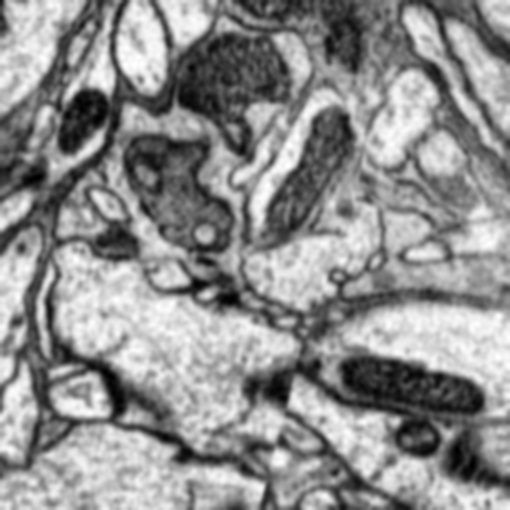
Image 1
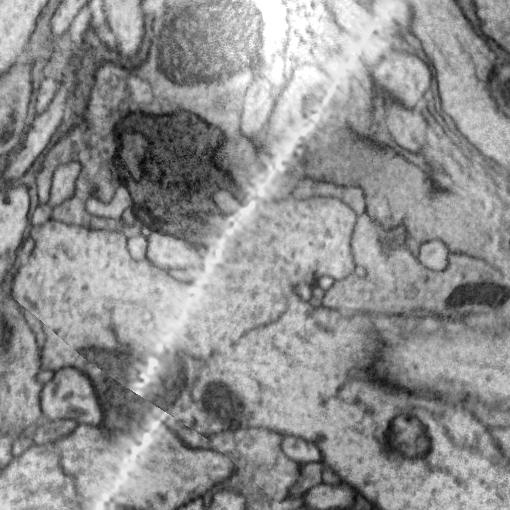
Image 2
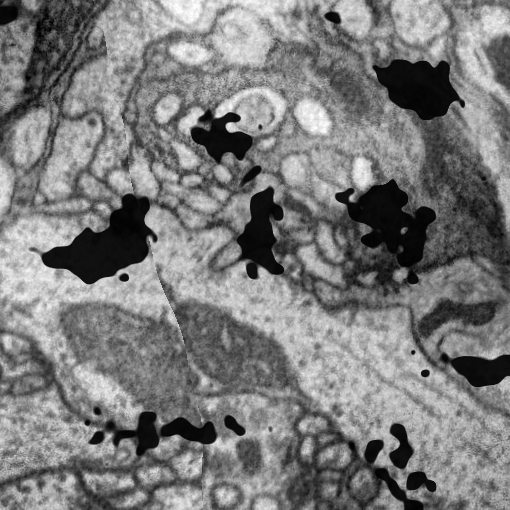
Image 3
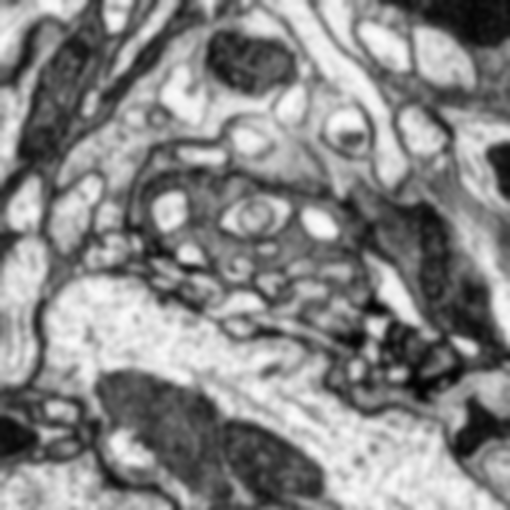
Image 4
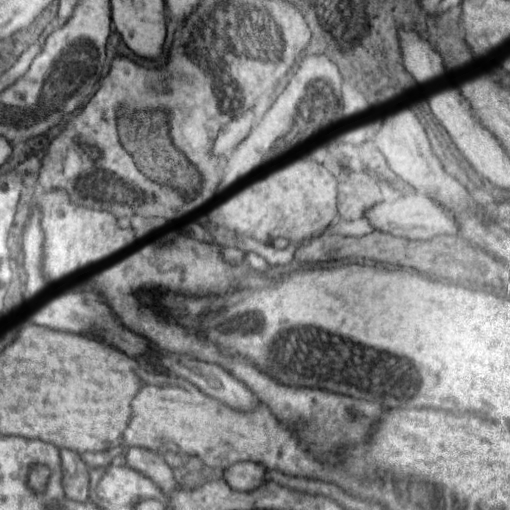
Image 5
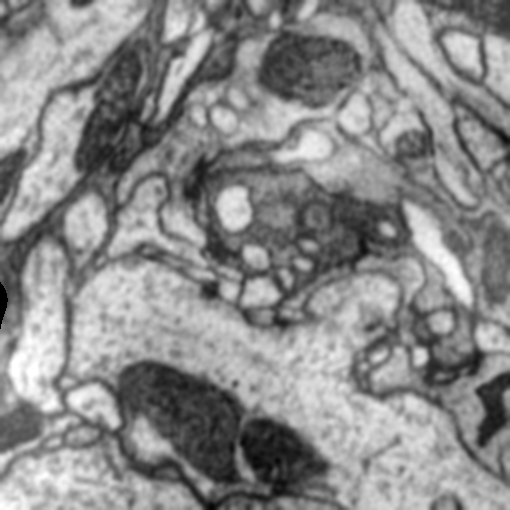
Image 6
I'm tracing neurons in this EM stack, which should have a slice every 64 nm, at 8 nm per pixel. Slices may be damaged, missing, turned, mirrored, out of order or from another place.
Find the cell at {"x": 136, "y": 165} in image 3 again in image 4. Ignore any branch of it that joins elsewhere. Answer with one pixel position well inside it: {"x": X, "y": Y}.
{"x": 189, "y": 297}

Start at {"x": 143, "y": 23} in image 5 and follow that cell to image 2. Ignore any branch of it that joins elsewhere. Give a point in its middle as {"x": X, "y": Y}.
{"x": 116, "y": 0}

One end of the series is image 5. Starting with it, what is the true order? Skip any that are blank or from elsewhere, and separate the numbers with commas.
5, 1, 2, 6, 4, 3

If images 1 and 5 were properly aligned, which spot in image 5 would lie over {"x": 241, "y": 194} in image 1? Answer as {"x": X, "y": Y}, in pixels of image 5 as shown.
{"x": 228, "y": 153}

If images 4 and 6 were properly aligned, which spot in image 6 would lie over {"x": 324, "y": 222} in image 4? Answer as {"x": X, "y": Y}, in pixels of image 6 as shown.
{"x": 386, "y": 223}

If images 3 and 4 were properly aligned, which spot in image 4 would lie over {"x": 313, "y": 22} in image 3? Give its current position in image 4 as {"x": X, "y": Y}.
{"x": 317, "y": 127}

